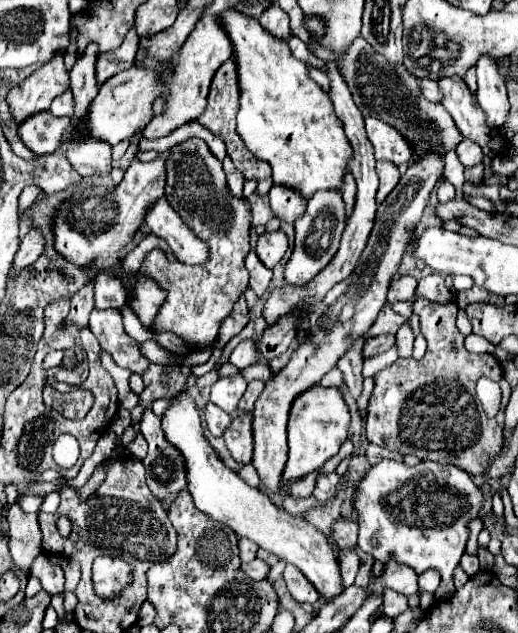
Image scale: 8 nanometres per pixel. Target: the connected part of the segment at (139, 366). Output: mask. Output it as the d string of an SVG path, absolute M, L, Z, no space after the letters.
M93 310L89 328L99 340L101 348L111 352L117 366L143 374L149 368L149 360L141 352L141 344L123 330L123 310Z

